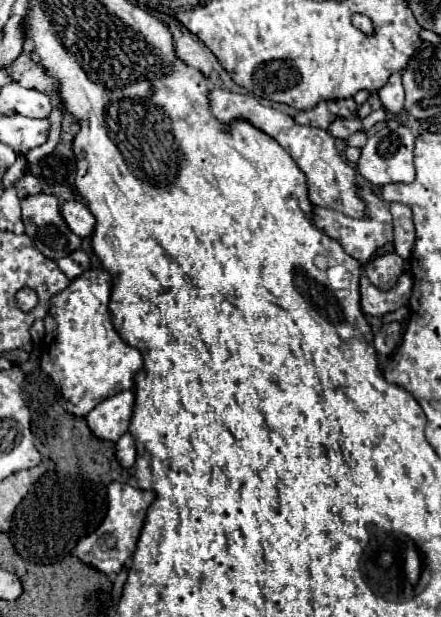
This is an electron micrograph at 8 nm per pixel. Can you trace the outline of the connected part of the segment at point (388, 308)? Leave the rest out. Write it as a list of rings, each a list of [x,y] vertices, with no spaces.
[[[365,273],[361,275],[361,309],[367,315],[381,317],[385,313],[395,311],[401,305],[407,305],[411,295],[411,277],[403,273],[397,281],[397,285],[389,291],[381,291],[369,283]]]

